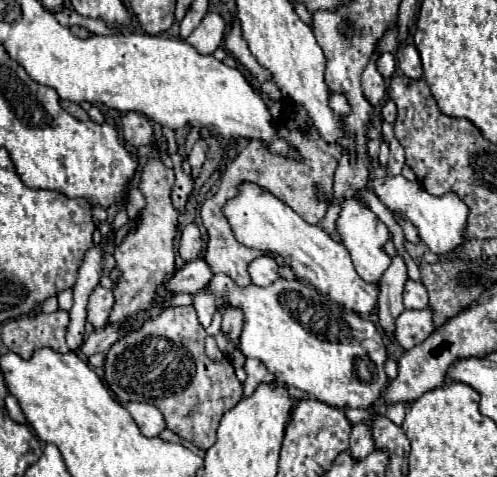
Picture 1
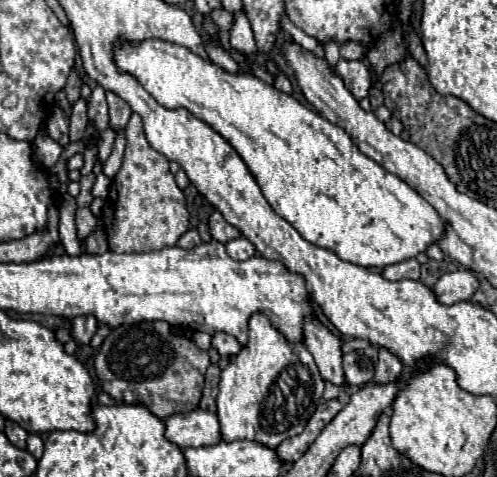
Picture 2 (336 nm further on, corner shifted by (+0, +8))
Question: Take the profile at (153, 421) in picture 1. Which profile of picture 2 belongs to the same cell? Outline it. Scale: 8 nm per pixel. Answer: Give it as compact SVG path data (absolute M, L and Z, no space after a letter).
M193 410L187 414L173 414L165 420L165 438L181 448L213 446L221 442L219 420L215 412Z

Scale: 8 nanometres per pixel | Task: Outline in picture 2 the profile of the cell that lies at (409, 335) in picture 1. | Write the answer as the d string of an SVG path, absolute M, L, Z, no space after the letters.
M457 270L441 276L433 292L443 304L455 304L461 300L471 300L477 288L479 288L479 280L473 276L471 270Z

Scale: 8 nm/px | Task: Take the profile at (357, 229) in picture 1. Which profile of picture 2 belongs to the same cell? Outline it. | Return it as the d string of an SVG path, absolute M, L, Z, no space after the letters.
M145 40L141 44L117 42L115 62L121 72L137 76L145 90L165 108L187 108L211 128L217 128L217 132L221 132L221 136L225 136L225 140L229 140L245 160L273 210L307 242L335 252L341 260L363 268L385 268L415 258L445 234L445 220L409 184L361 154L339 126L331 124L315 110L305 108L293 96L279 92L271 84L241 72L229 74L187 48L165 40Z

